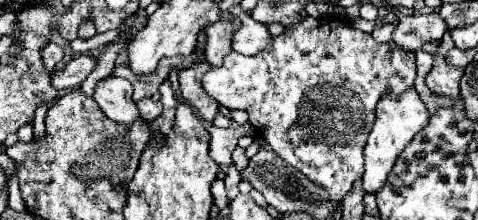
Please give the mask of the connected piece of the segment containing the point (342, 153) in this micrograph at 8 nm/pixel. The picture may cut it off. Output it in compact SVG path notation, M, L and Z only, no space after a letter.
M305 17L289 27L285 27L285 33L277 35L271 39L271 43L267 45L267 49L259 51L257 55L253 57L245 57L241 53L235 53L231 51L225 61L223 61L223 67L211 67L207 71L207 75L203 77L203 87L205 91L215 97L219 101L219 105L227 107L227 109L243 109L249 113L249 123L255 127L255 129L261 129L261 137L271 145L271 149L275 149L275 153L279 157L283 157L289 165L293 165L295 169L299 169L307 179L311 179L315 185L319 187L325 187L331 195L331 199L335 201L343 201L343 197L351 191L353 183L357 179L363 177L363 147L365 147L365 141L367 141L367 135L373 127L373 119L375 119L375 107L377 107L377 101L381 99L381 95L385 95L389 89L395 89L395 93L403 93L407 87L413 87L415 83L415 53L409 51L409 49L403 49L399 47L397 43L389 41L389 43L377 43L371 35L359 31L351 21L347 19L341 19L341 17Z

